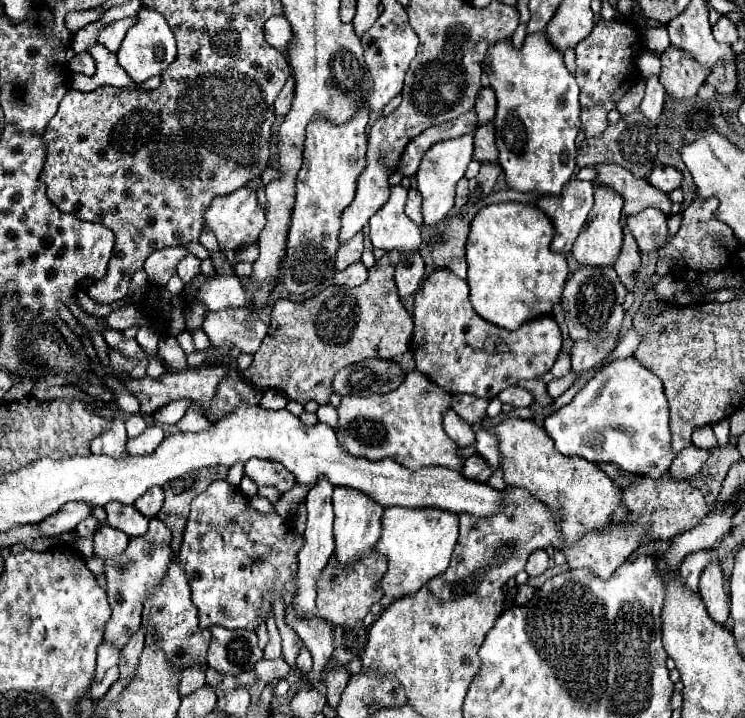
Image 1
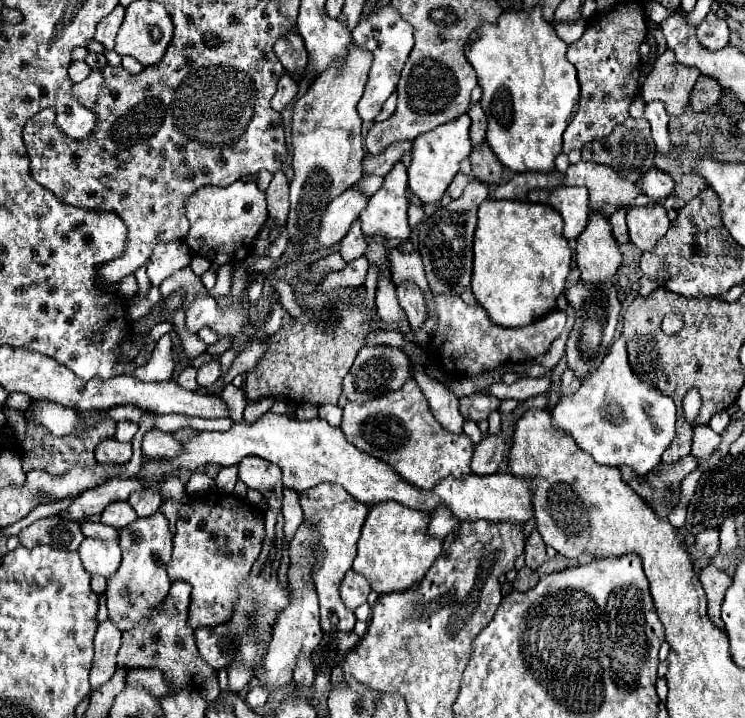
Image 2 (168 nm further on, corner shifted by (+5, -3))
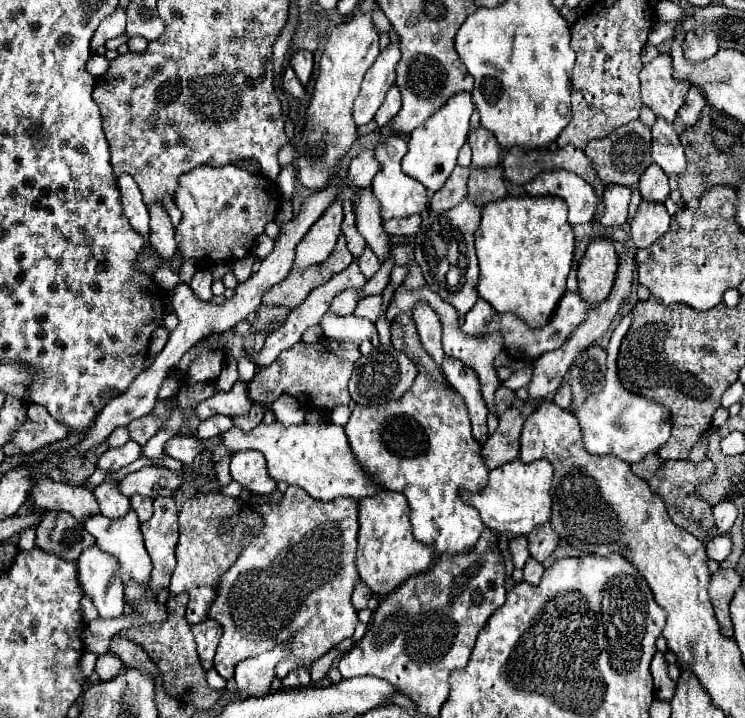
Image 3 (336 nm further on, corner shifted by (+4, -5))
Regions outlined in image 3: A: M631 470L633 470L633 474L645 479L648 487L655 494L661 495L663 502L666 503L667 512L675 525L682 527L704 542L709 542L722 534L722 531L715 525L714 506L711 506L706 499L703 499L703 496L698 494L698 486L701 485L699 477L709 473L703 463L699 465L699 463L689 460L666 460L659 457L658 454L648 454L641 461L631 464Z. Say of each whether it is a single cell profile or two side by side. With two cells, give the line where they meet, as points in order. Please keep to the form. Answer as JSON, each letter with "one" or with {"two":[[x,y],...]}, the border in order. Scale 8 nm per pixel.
{"A":"one"}

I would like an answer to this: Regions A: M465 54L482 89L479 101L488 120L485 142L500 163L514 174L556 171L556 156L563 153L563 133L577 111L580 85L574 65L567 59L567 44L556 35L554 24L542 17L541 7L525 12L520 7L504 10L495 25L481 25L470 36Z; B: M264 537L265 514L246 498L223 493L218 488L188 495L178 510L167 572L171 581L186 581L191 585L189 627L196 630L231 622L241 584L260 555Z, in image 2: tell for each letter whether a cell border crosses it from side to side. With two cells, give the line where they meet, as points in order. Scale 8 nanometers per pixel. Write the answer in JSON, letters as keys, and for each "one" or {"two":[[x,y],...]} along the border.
{"A":"one","B":"one"}

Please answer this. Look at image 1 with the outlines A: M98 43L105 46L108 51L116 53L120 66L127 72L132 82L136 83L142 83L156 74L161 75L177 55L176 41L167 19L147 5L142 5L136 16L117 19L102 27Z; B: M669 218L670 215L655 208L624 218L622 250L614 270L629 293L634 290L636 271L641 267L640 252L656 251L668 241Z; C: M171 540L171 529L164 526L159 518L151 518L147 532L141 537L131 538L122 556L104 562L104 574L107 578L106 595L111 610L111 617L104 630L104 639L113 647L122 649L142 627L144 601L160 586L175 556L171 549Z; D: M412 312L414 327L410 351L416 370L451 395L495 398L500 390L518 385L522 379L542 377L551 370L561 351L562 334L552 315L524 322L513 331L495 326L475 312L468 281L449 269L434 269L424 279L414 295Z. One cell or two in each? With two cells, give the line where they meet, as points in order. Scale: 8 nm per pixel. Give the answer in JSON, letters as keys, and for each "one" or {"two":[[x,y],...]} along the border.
{"A":{"two":[[136,16],[135,21],[124,33],[116,53]]},"B":{"two":[[624,222],[633,236],[640,251]]},"C":"one","D":"one"}

